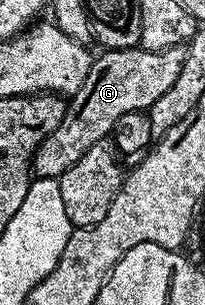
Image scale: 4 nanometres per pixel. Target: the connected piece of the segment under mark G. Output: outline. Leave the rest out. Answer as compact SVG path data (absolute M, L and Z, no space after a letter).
M176 45L167 51L147 51L140 47L117 48L121 49L109 49L102 57L94 56L93 66L87 79L79 87L79 91L68 98L63 123L59 123L59 127L55 127L55 131L47 135L47 139L43 139L43 143L35 151L32 172L37 177L59 179L75 163L79 163L79 159L83 159L83 155L87 155L91 147L102 144L112 134L117 121L123 119L123 115L148 111L155 103L155 99L159 99L159 95L163 95L171 87L171 83L175 83L175 79L179 79L179 71L183 71L187 52L184 45Z

